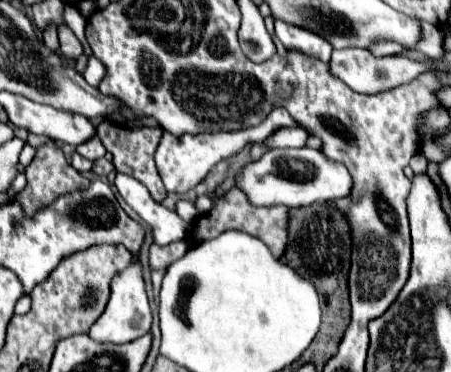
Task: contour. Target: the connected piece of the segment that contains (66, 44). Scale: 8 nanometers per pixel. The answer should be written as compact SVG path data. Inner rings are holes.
M65 27L59 29L59 43L61 43L59 53L65 59L79 59L83 55L83 47L71 29L65 29Z

